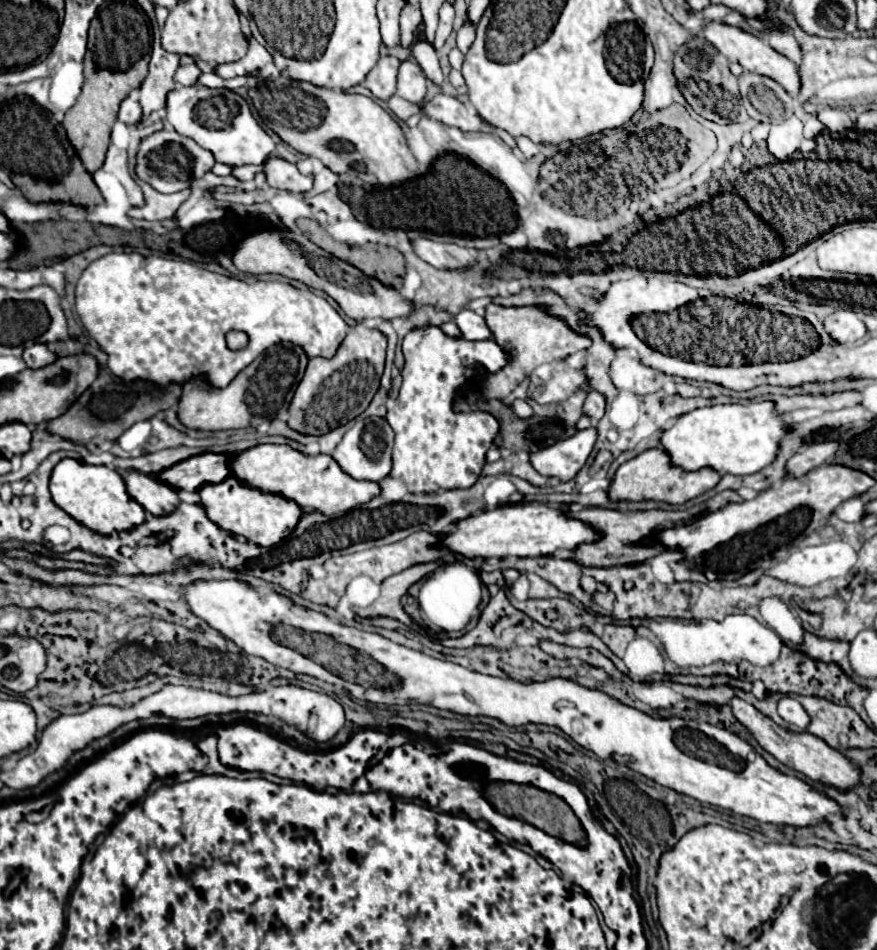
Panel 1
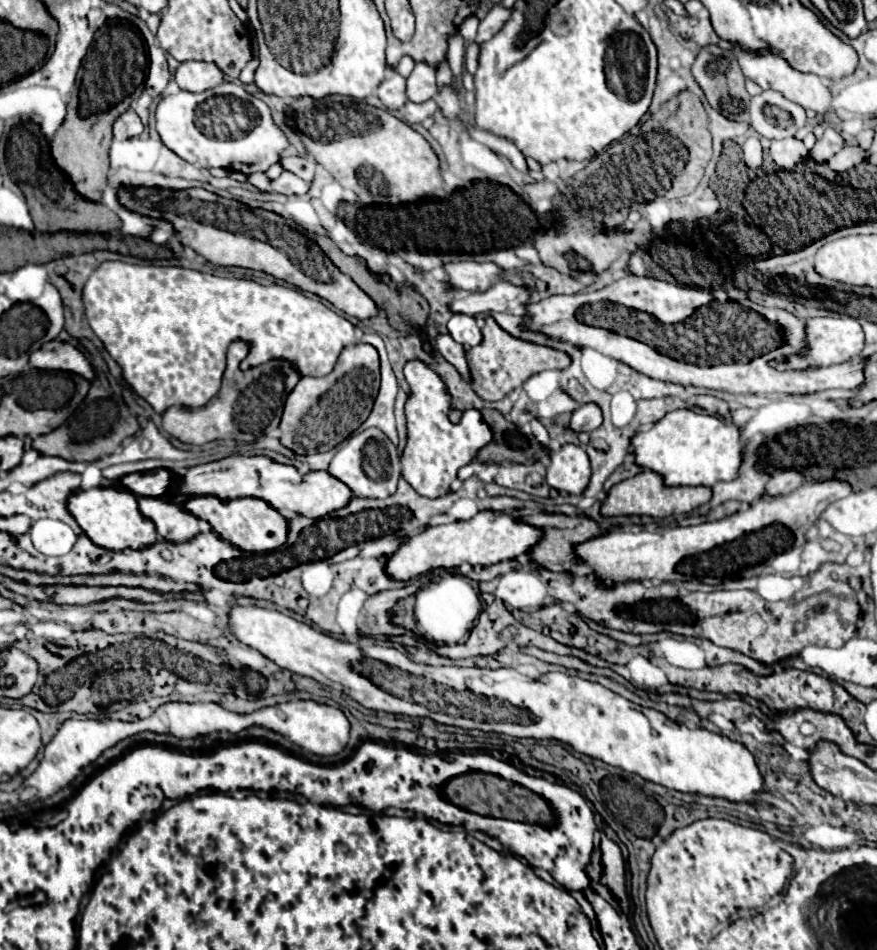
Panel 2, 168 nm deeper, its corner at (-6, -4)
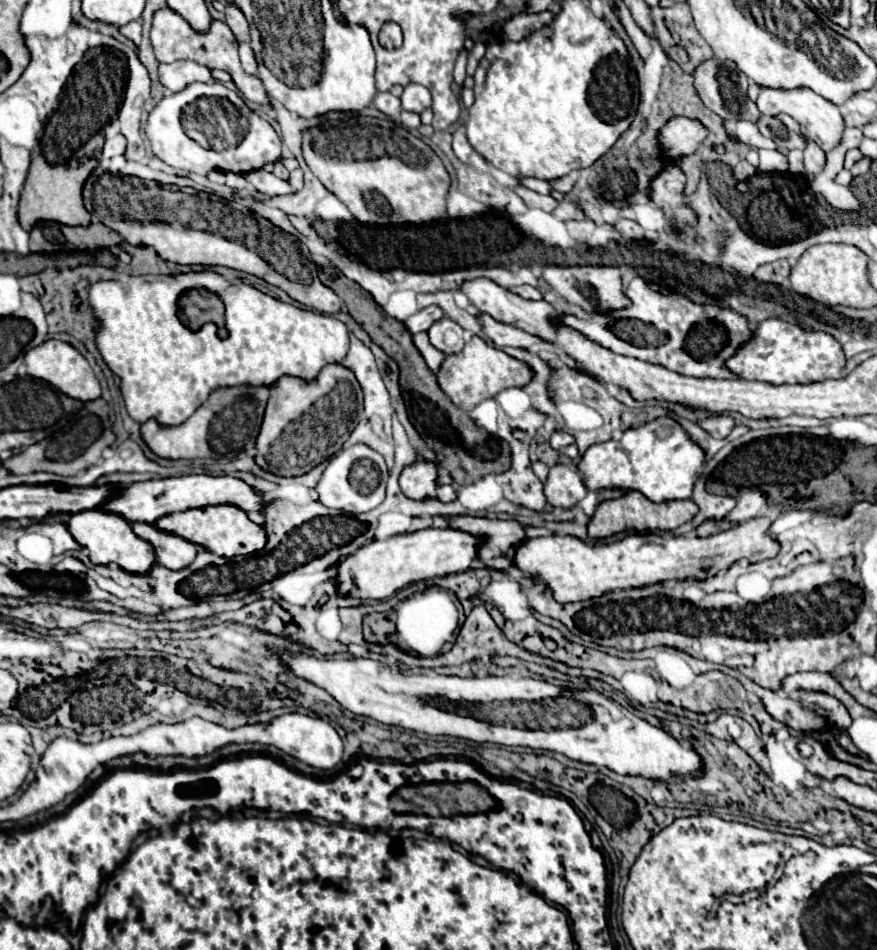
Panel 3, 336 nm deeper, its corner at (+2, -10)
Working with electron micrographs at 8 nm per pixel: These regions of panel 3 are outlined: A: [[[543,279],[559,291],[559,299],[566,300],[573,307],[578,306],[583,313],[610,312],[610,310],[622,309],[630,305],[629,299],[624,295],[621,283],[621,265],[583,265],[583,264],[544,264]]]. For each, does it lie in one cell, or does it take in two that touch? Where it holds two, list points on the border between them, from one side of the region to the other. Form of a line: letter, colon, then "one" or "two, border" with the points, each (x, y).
A: one

